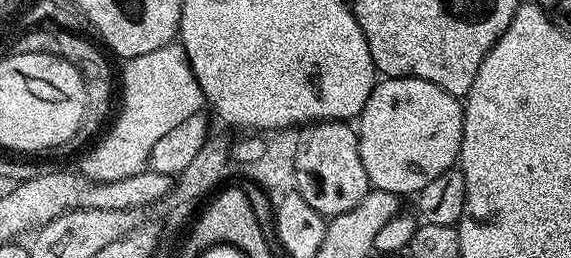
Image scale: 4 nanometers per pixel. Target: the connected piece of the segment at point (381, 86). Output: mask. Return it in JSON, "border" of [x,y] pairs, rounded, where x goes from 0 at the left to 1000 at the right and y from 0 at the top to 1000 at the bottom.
{"border":[[[723,295],[673,302],[658,322],[648,380],[641,380],[641,411],[630,430],[627,523],[634,643],[641,643],[646,717],[660,744],[687,744],[702,767],[720,764],[804,624],[813,531],[813,407],[800,376],[774,349],[774,333],[760,333],[760,318]]]}

